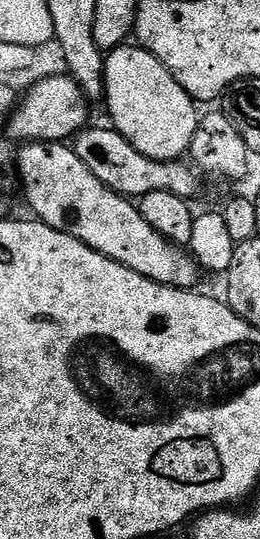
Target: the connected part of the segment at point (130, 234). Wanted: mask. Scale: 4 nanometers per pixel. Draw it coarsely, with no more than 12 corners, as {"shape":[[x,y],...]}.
{"shape":[[29,142],[32,215],[172,288],[197,261],[65,142]]}

